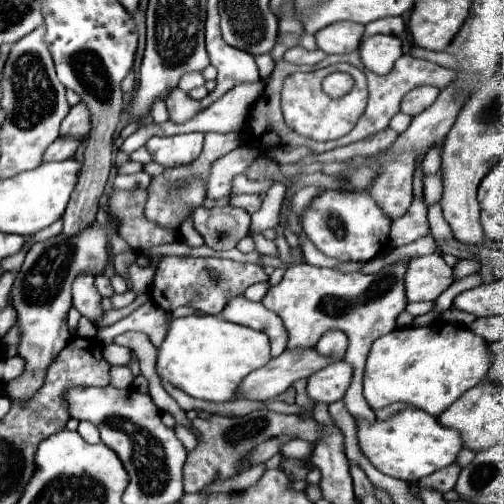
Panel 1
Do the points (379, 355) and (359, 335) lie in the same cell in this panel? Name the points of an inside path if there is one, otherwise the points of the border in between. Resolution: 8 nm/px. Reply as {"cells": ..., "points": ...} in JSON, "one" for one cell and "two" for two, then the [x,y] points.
{"cells":"two","points":[[374,410],[371,409],[363,395],[364,384],[362,380],[364,379],[367,355],[375,339],[387,335],[387,333],[394,331],[396,328]]}

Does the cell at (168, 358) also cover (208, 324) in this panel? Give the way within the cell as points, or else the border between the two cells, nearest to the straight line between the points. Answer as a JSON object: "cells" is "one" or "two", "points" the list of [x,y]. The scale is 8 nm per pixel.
{"cells":"one","points":[[183,334]]}

